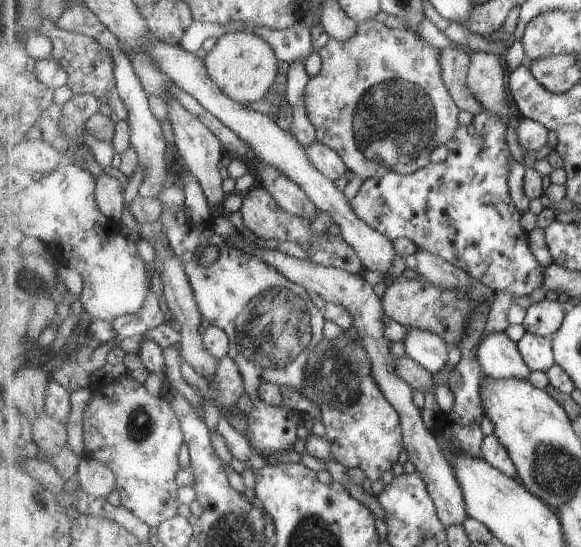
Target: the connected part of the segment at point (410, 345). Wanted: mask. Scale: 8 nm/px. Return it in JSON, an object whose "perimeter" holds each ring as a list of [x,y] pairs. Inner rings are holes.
{"perimeter":[[[406,327],[400,350],[411,360],[437,374],[449,364],[449,345],[435,332]]]}

